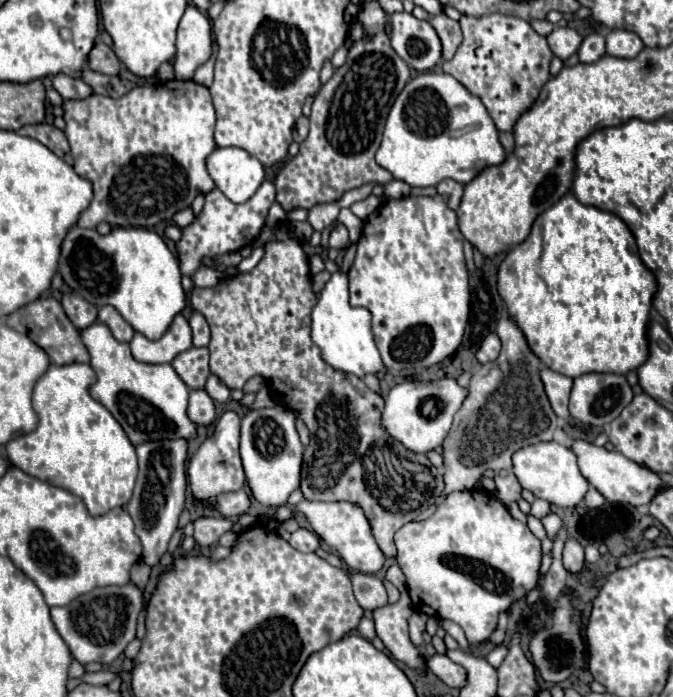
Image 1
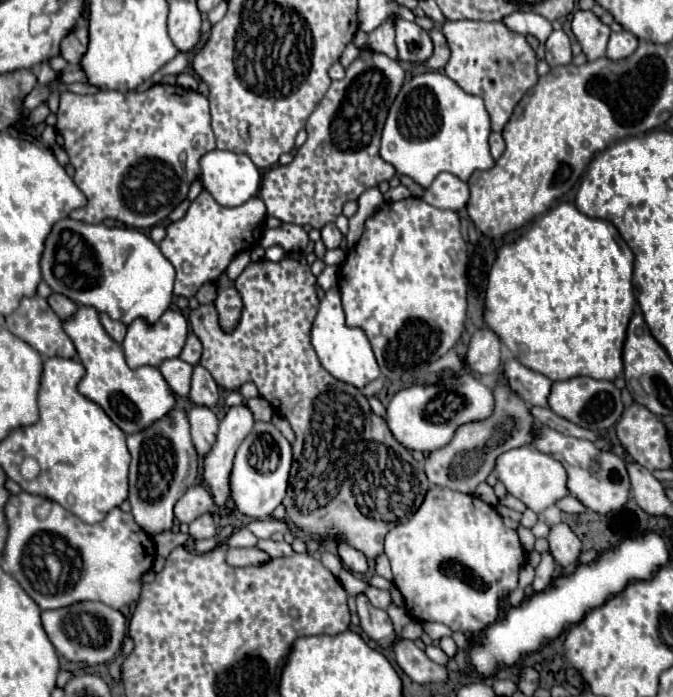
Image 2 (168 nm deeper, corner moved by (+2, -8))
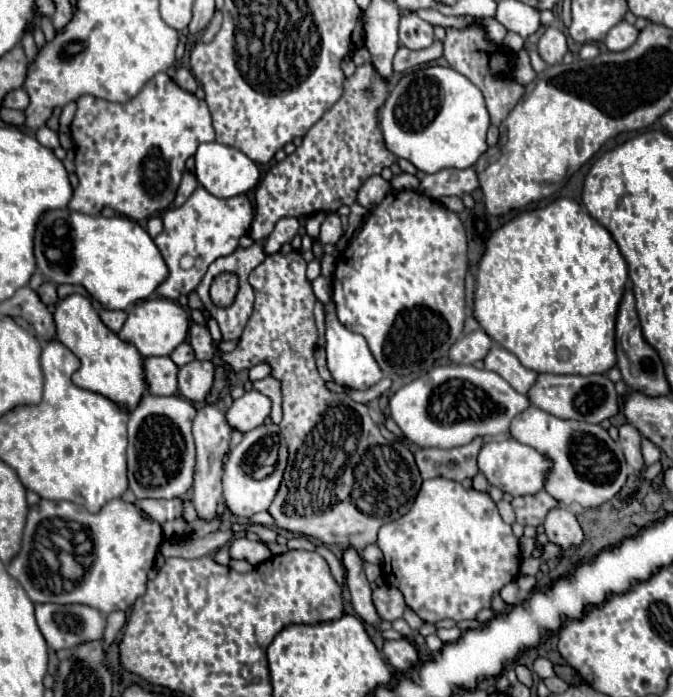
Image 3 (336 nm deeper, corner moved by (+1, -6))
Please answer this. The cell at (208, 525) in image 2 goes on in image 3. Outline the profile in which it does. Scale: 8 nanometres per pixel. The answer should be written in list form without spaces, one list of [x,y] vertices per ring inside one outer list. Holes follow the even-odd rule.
[[[201,406],[195,420],[193,420],[193,436],[197,446],[197,464],[195,464],[195,482],[193,482],[193,504],[197,508],[197,514],[205,520],[211,520],[215,516],[217,504],[223,498],[221,496],[221,476],[223,476],[223,458],[229,454],[229,442],[231,442],[233,428],[229,426],[225,414],[217,406]]]

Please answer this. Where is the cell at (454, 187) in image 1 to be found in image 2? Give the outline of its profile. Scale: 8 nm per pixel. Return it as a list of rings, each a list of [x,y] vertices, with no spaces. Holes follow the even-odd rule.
[[[442,172],[436,176],[436,180],[426,188],[424,200],[436,208],[448,208],[454,212],[460,212],[468,202],[468,184],[458,180],[456,176]]]

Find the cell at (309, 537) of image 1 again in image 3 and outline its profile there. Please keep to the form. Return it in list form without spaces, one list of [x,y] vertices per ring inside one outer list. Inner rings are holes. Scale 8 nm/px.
[[[235,538],[229,546],[229,554],[233,560],[247,560],[249,564],[257,566],[261,562],[265,562],[267,558],[271,558],[269,548],[263,542],[255,542],[249,538]]]

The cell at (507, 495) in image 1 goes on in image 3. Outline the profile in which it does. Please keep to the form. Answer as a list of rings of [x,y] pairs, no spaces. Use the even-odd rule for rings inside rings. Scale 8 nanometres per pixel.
[[[545,490],[537,492],[537,494],[529,494],[529,496],[519,496],[519,498],[513,498],[513,508],[515,508],[515,514],[517,514],[517,522],[523,524],[523,526],[541,526],[547,512],[551,508],[557,506],[555,498],[551,498]]]

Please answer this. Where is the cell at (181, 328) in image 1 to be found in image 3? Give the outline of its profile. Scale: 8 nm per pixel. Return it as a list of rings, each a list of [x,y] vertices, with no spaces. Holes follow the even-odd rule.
[[[155,297],[139,306],[129,308],[129,316],[119,330],[119,338],[131,342],[141,356],[169,356],[181,342],[187,338],[189,330],[189,316],[185,308],[178,302],[163,298]]]

